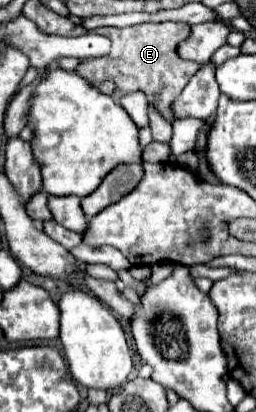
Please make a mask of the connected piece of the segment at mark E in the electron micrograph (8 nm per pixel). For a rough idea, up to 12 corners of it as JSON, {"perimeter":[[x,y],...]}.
{"perimeter":[[186,23],[102,27],[106,57],[82,61],[88,81],[114,79],[114,101],[144,91],[170,119],[200,63],[176,49]]}

